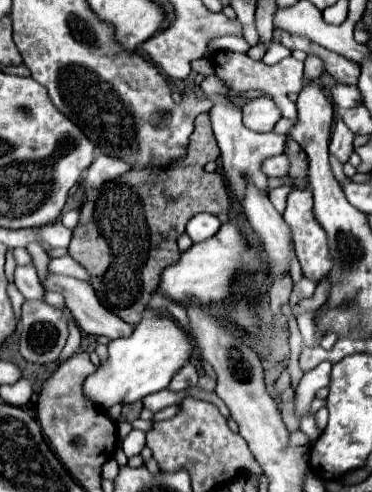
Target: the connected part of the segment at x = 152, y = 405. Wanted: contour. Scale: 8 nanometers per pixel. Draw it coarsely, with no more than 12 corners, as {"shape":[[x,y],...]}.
{"shape":[[168,389],[142,399],[146,409],[152,413],[178,405],[184,391],[172,393]]}

